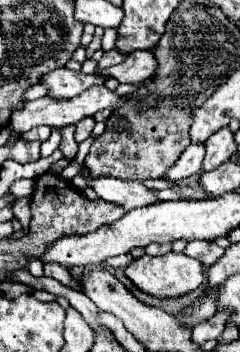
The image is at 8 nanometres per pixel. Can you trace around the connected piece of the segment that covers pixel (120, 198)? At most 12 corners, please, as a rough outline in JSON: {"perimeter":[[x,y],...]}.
{"perimeter":[[82,171],[98,197],[126,211],[160,203],[140,181],[114,177],[92,179]]}

